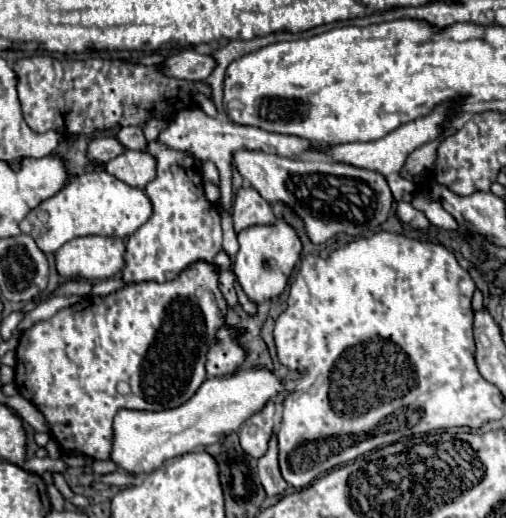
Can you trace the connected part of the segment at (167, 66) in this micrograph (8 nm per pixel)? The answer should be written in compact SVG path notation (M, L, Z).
M178 51L170 55L162 63L162 71L168 77L174 79L186 79L186 81L204 81L212 69L214 69L214 59L210 55L200 55L196 51Z

